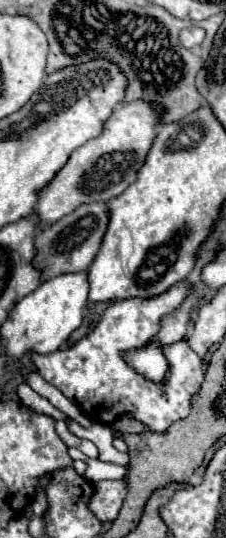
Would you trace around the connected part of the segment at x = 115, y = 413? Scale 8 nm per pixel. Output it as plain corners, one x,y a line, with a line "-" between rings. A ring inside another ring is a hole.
185,279
157,297
149,297
149,301
141,301
141,297
129,297
129,301
115,301
103,311
103,317
97,327
75,345
57,349
47,355
31,351
29,357
41,377
47,379
47,383
51,383
53,387
57,387
73,405
79,405
79,409
91,421
111,425
117,417
131,415
133,419
147,425
149,431
161,433
171,423
189,415
189,409
193,407
193,397
197,395
197,389
201,389
201,381
205,381
207,365
203,357
197,357
197,353
189,349
189,341
181,339
173,345
165,345
163,353
169,361
169,373
165,375
165,381
155,383
145,381
141,373
129,369
129,363
123,355
127,351
141,349
141,345
153,341
153,337
161,329
161,317
181,307
181,301
185,301
185,297
191,293
191,287
193,285

